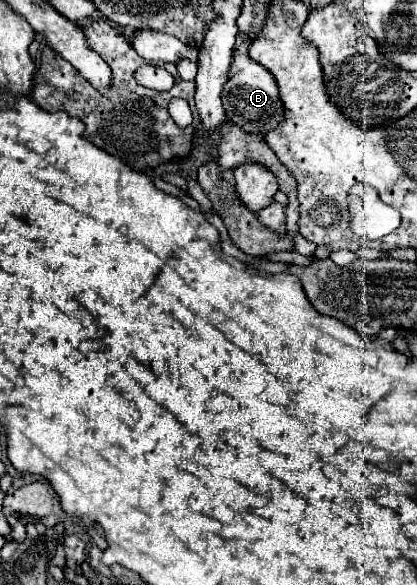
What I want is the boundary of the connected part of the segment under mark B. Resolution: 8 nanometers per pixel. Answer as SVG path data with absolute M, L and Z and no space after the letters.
M243 44L233 54L233 64L229 68L229 80L223 86L221 100L223 100L227 118L247 134L259 134L265 138L285 118L285 108L279 98L277 82L273 80L267 68L263 68L261 64L257 64L255 60L247 56L247 46L243 48Z

